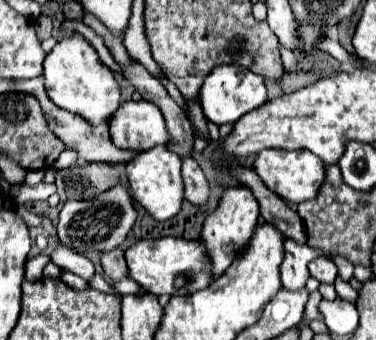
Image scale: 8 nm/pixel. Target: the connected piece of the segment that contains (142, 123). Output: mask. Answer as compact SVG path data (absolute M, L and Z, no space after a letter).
M147 100L123 102L109 120L109 132L117 148L133 152L143 152L169 140L161 110Z

